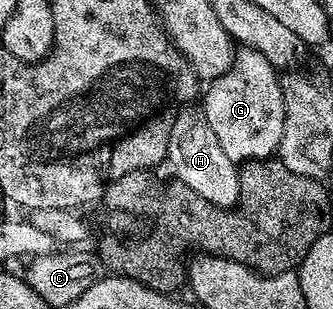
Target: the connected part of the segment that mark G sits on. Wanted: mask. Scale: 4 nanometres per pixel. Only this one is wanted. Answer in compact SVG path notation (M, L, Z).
M242 47L233 57L233 65L218 80L212 81L209 88L204 89L205 109L203 115L205 121L215 130L215 138L219 138L219 146L227 153L227 158L234 162L248 162L251 160L268 160L277 152L279 142L283 138L283 118L285 117L285 103L283 102L283 90L281 89L282 77L278 69L263 58L255 50Z

